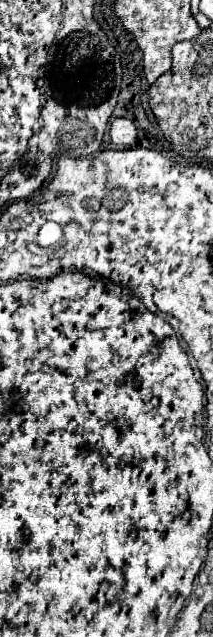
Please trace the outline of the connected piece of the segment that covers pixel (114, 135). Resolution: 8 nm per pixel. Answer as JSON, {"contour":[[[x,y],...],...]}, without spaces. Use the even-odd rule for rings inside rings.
{"contour":[[[116,118],[110,126],[110,138],[114,144],[120,144],[124,148],[132,146],[136,142],[136,126],[130,118]]]}

